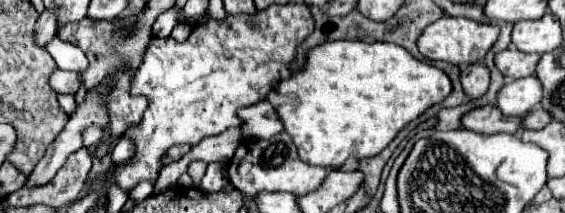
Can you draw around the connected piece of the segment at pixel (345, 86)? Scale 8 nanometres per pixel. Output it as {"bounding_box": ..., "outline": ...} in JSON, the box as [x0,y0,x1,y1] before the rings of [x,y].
{"bounding_box":[276,39,452,167],"outline":[[[340,39],[312,47],[306,63],[276,85],[282,97],[276,113],[304,163],[340,167],[348,157],[380,153],[404,125],[450,91],[452,83],[442,69],[414,59],[400,45]]]}

